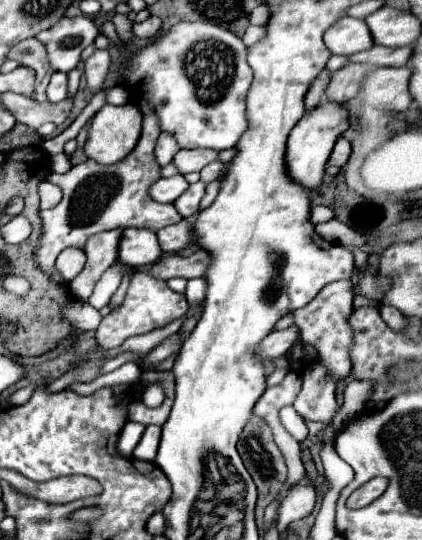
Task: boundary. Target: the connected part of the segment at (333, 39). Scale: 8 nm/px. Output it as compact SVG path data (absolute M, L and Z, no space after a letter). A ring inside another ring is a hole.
M349 16L337 20L337 24L333 24L333 28L325 32L325 44L333 54L343 56L351 56L355 52L363 52L375 46L365 20Z

